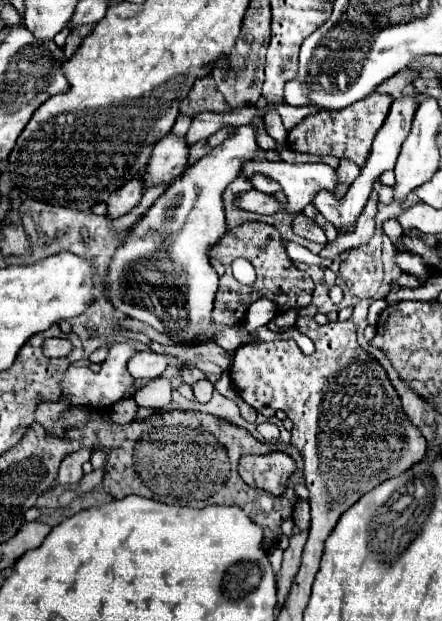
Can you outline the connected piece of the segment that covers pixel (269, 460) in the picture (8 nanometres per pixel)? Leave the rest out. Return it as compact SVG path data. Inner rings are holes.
M286 453L244 455L240 459L238 471L248 485L264 489L272 495L282 495L288 477L294 471L294 461Z

